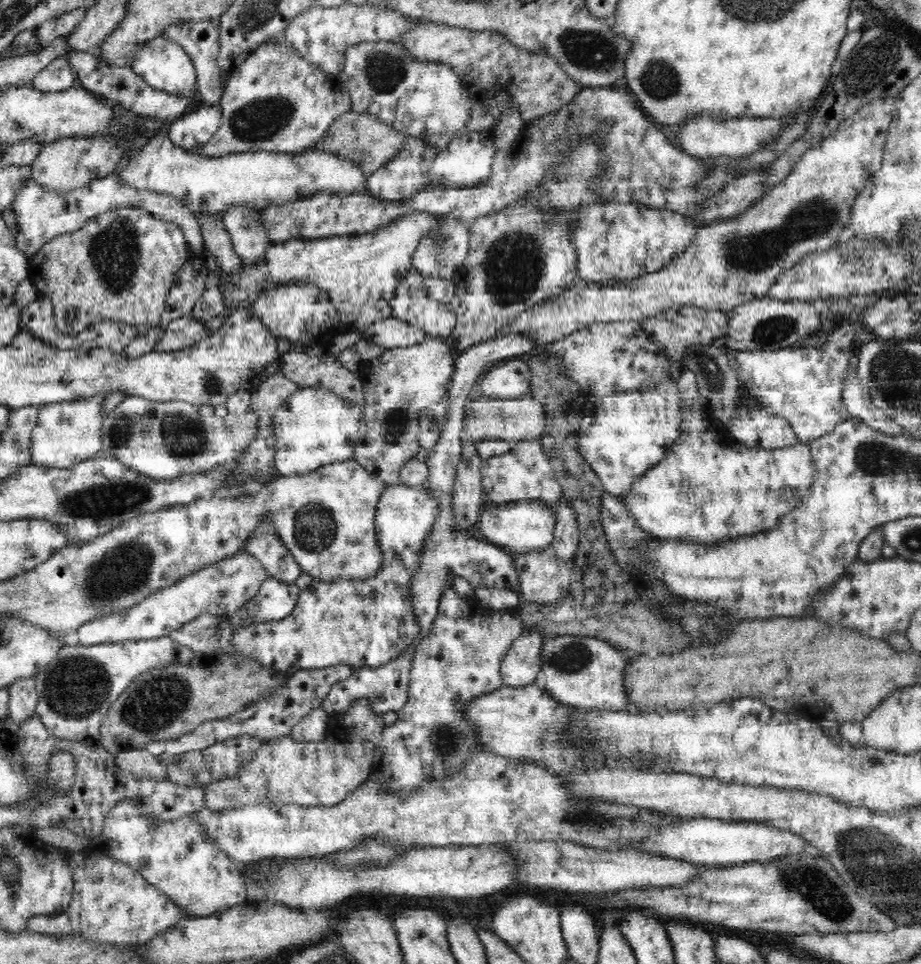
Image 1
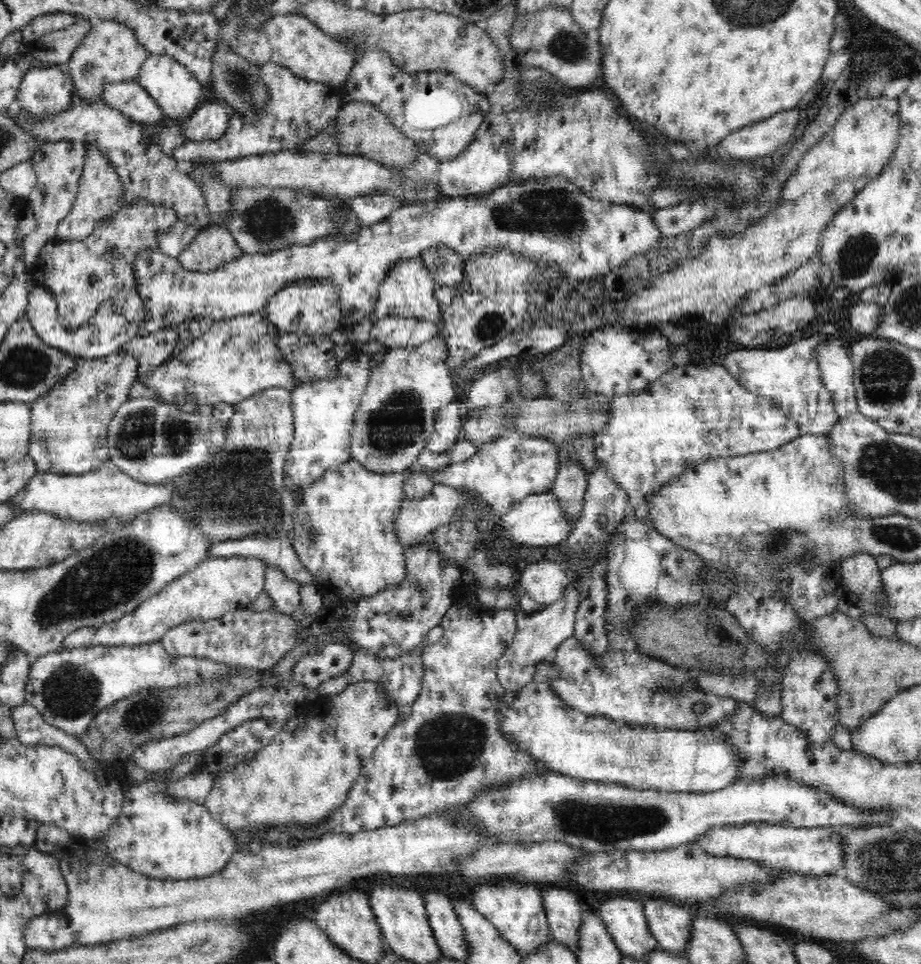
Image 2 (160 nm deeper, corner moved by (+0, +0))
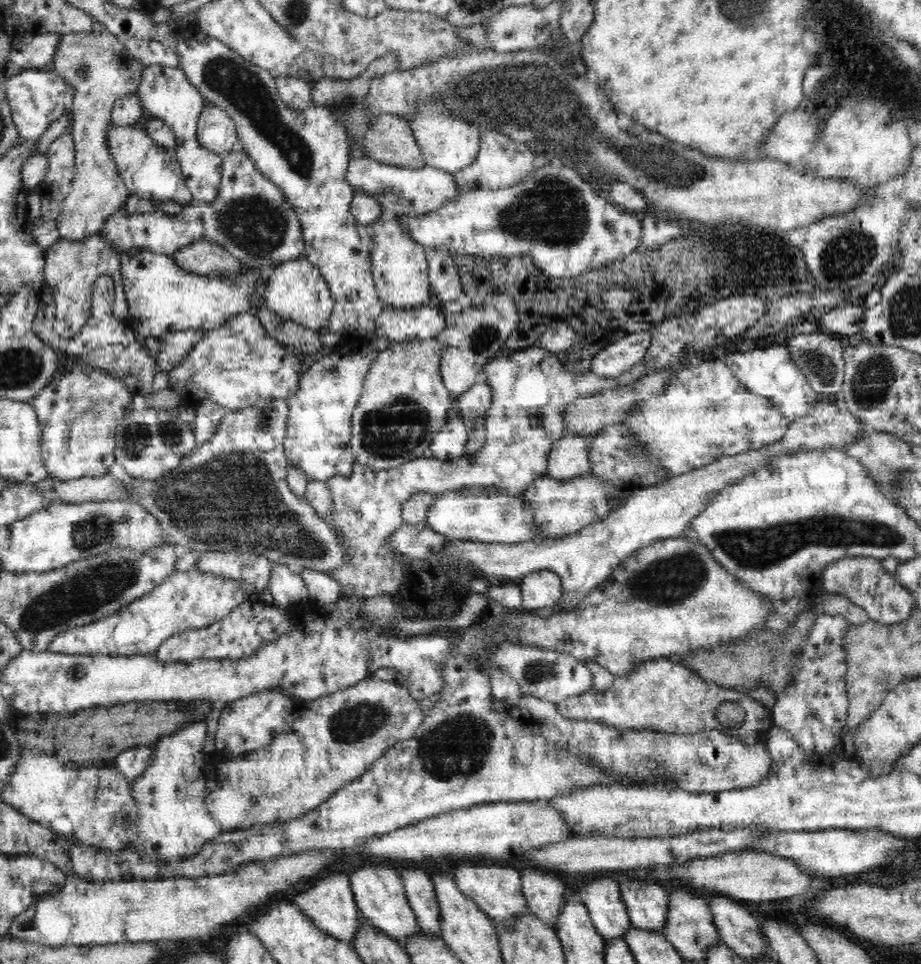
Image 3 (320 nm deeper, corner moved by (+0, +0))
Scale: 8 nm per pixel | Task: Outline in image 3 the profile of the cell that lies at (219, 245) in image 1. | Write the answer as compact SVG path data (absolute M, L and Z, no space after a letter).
M111 122L106 132L106 142L110 155L118 167L121 180L130 194L159 202L178 201L183 203L183 207L189 205L192 194L183 183L181 166L175 150L154 143L145 130L134 128L132 125L114 125Z

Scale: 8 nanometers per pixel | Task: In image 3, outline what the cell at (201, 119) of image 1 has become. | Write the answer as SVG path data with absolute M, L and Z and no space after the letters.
M204 106L197 122L197 139L209 152L227 154L238 142L236 123L222 108Z

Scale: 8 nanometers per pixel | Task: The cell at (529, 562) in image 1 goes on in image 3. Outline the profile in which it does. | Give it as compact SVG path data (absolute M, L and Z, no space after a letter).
M539 570L528 573L520 582L523 598L522 609L533 609L554 606L562 598L562 581L560 576L551 570Z

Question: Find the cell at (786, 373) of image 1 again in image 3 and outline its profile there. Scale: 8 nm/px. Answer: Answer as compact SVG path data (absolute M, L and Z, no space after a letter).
M763 346L750 352L731 353L726 357L725 364L740 384L750 392L770 399L776 409L790 422L806 418L818 402L820 394L812 390L802 370L792 361L788 346Z

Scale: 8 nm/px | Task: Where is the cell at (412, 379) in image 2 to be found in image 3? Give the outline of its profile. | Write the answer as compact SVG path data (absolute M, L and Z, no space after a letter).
M437 339L392 343L379 352L368 372L353 413L351 447L356 460L374 470L390 471L423 456L454 407L440 371L442 348Z

